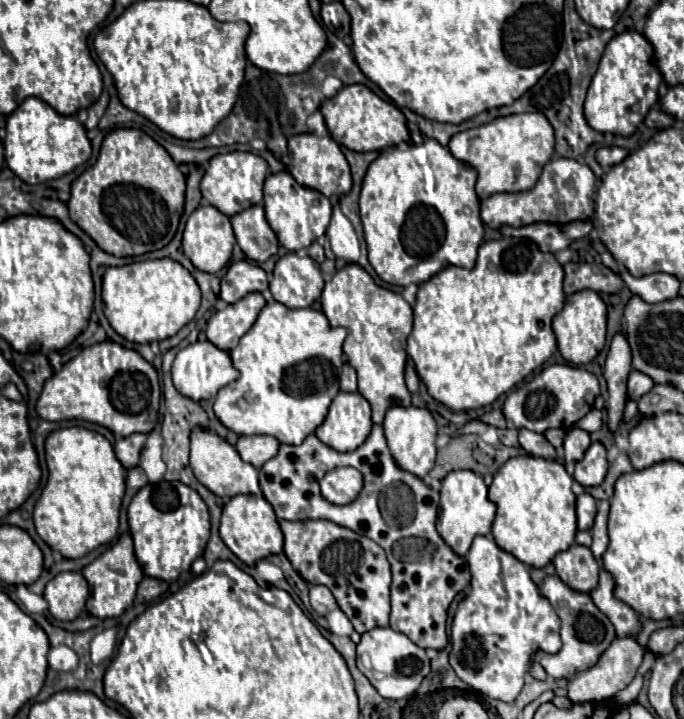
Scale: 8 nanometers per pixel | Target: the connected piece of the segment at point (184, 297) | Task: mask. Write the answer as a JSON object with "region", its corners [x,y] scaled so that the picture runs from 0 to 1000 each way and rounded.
{"region":[[[211,362],[155,376],[149,389],[149,431],[161,453],[187,476],[219,478],[254,467],[292,428],[292,401],[263,364]]]}

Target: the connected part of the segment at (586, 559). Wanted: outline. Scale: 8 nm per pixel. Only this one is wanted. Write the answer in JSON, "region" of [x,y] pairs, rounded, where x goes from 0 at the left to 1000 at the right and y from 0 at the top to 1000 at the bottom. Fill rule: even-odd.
{"region":[[[836,757],[830,765],[819,768],[810,776],[810,787],[819,807],[842,823],[863,826],[874,812],[877,787],[857,759]]]}

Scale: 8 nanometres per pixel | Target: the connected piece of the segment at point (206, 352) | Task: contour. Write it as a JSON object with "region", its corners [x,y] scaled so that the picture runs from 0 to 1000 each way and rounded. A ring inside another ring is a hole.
{"region":[[[304,473],[272,481],[257,492],[251,506],[251,530],[257,542],[263,542],[263,548],[269,548],[272,554],[281,554],[284,559],[313,554],[322,540],[342,531],[345,526],[348,526],[348,515],[339,509],[333,490],[316,484]]]}

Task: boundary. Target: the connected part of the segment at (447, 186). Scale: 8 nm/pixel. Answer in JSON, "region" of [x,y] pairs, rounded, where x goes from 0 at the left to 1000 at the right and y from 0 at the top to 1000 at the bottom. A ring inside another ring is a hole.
{"region":[[[630,192],[615,202],[588,200],[564,204],[556,211],[532,245],[523,278],[538,362],[556,389],[573,398],[614,398],[655,370],[693,373],[699,342],[708,334],[702,275],[693,264],[696,250],[697,239],[690,231],[667,223],[655,206]]]}

